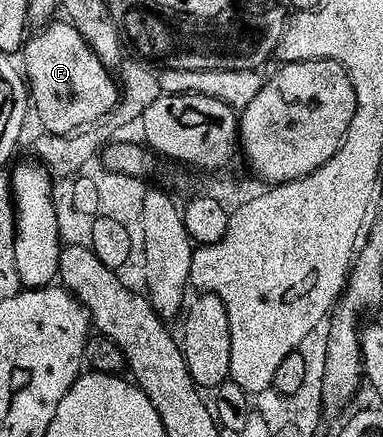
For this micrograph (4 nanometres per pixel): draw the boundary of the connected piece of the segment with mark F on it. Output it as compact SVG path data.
M55 22L32 38L34 40L23 48L23 75L29 86L32 111L41 119L48 135L69 132L77 125L96 120L113 107L121 89L118 77L99 59L95 50L91 50L73 24Z

